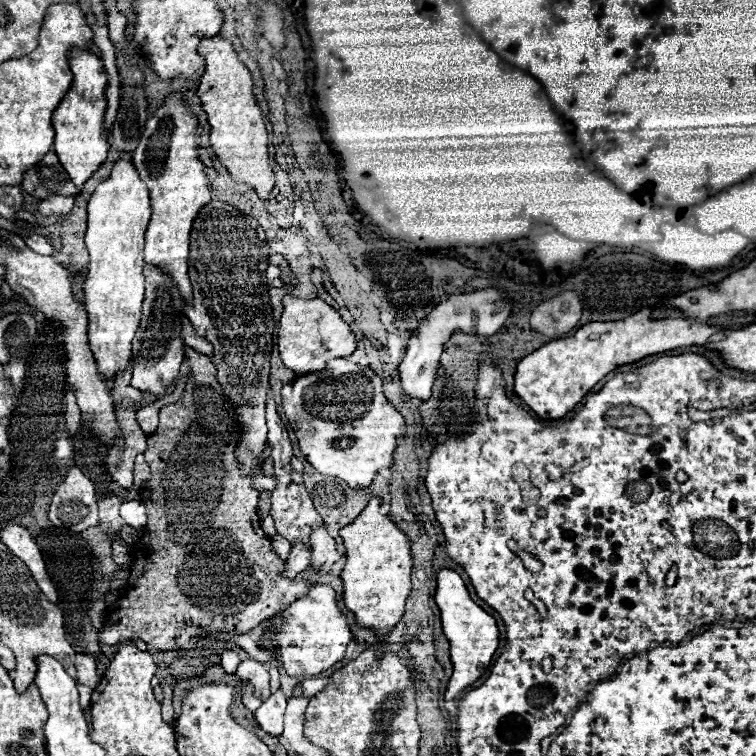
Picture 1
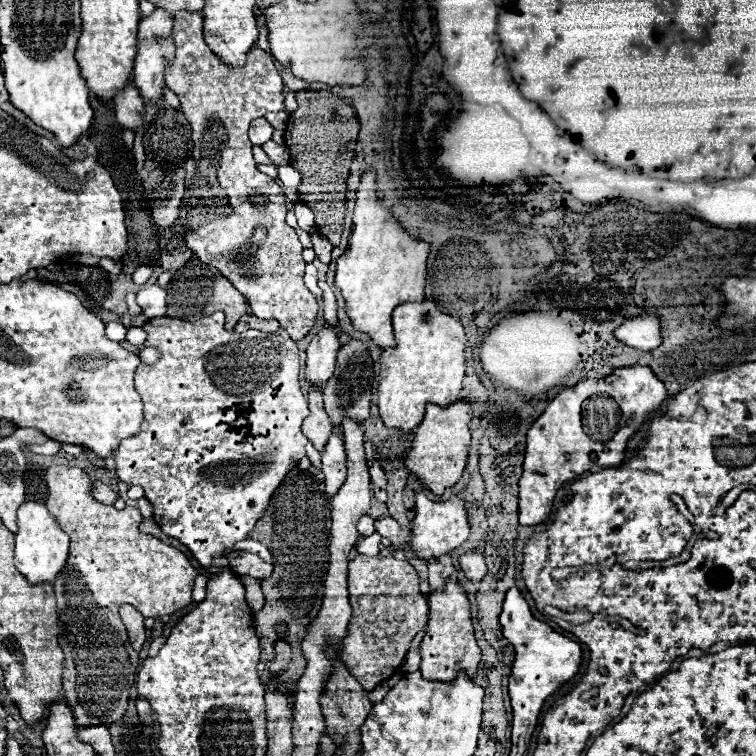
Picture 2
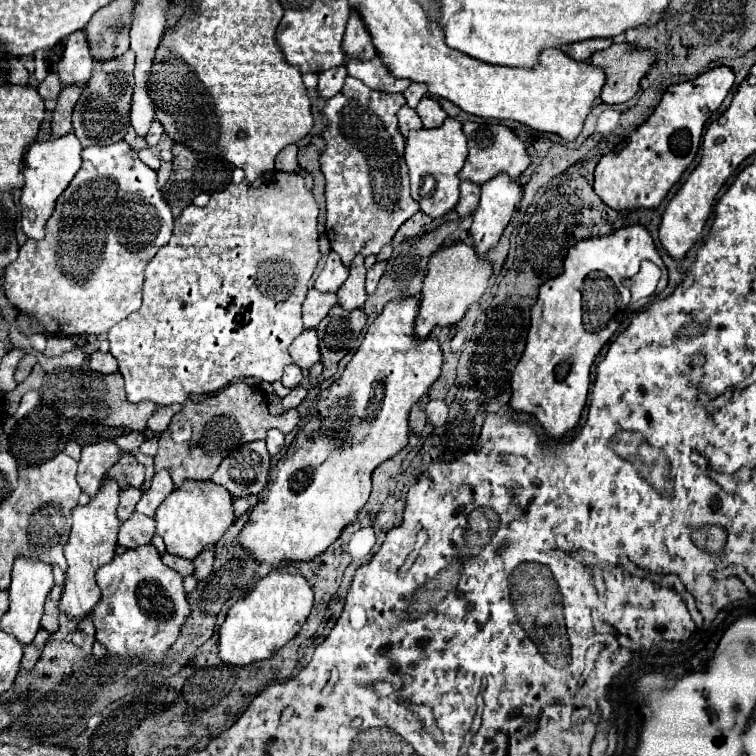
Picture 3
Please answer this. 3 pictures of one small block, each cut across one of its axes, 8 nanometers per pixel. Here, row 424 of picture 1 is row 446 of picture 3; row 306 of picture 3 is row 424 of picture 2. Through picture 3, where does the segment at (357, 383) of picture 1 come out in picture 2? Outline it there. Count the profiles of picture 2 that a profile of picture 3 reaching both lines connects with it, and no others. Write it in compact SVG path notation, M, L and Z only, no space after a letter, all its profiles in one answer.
M428 300L400 304L394 310L392 324L396 348L388 348L380 356L378 410L388 428L412 432L422 422L426 404L432 402L446 408L458 400L466 370L466 334L456 318L438 312L434 302Z

